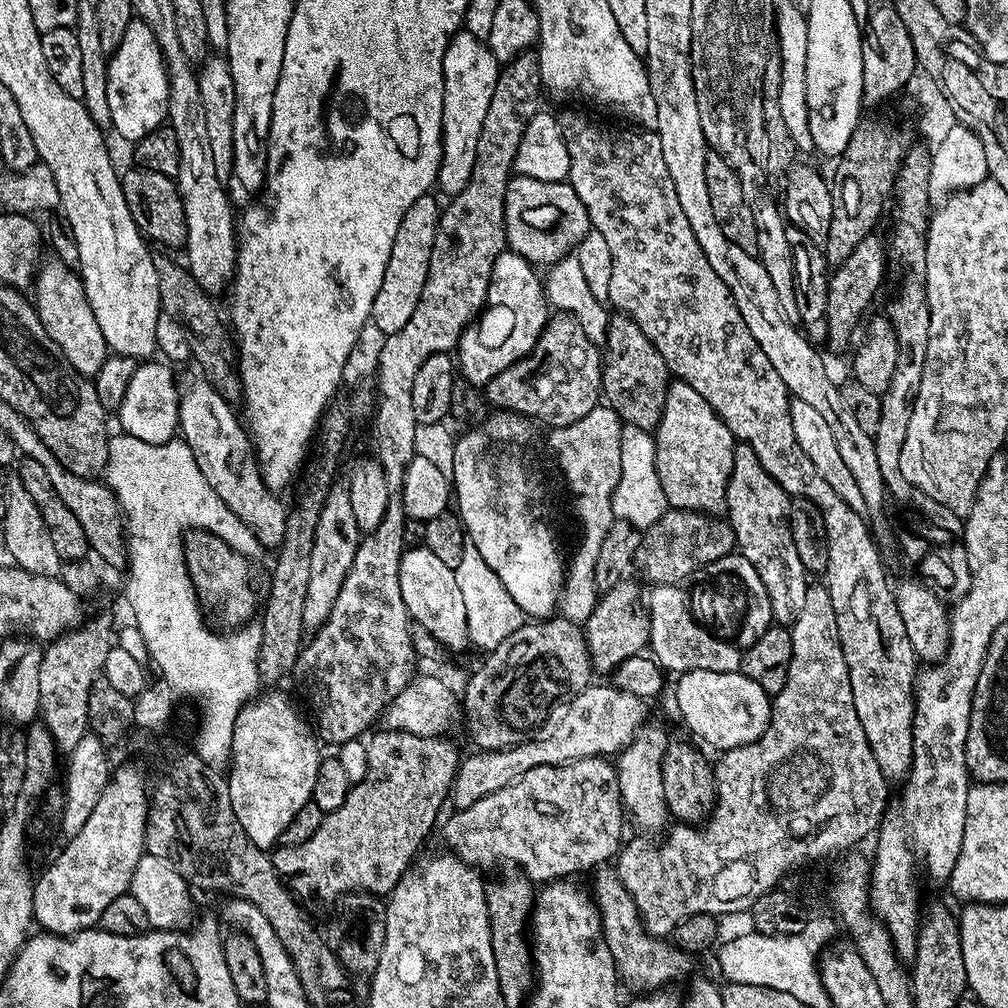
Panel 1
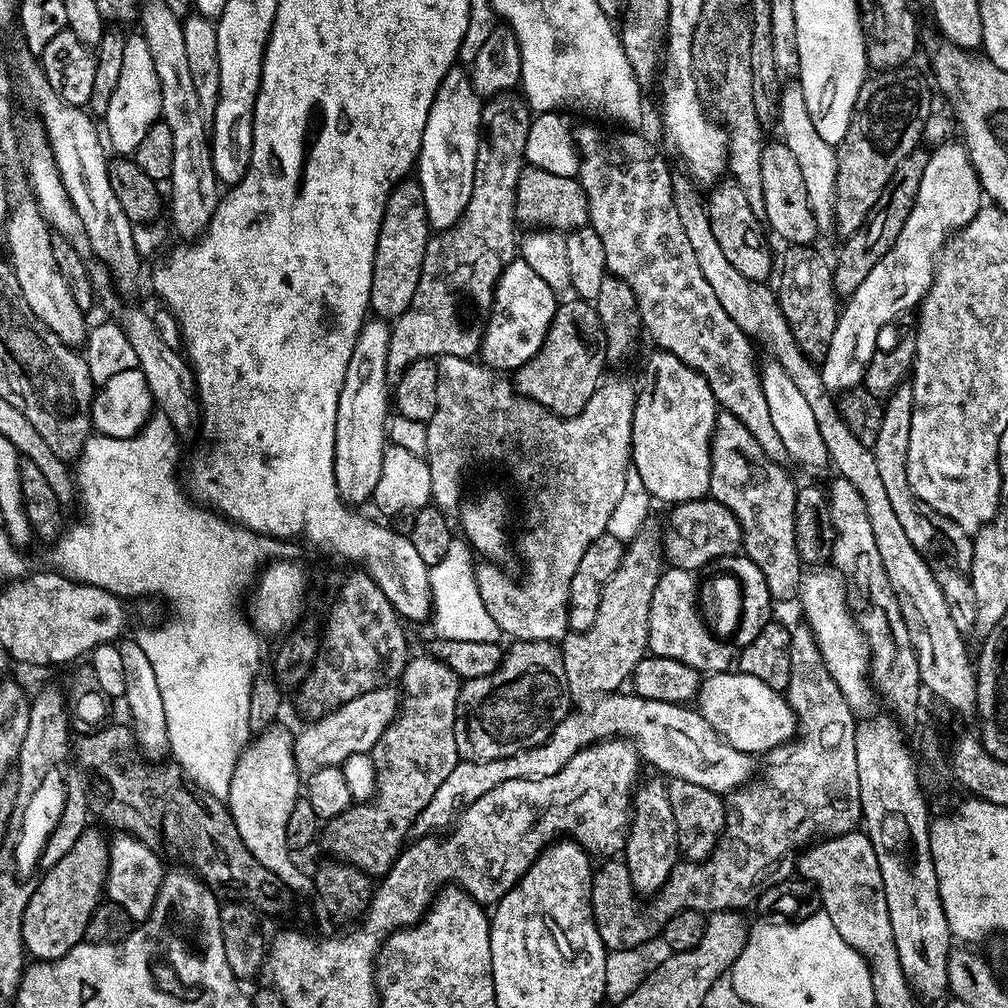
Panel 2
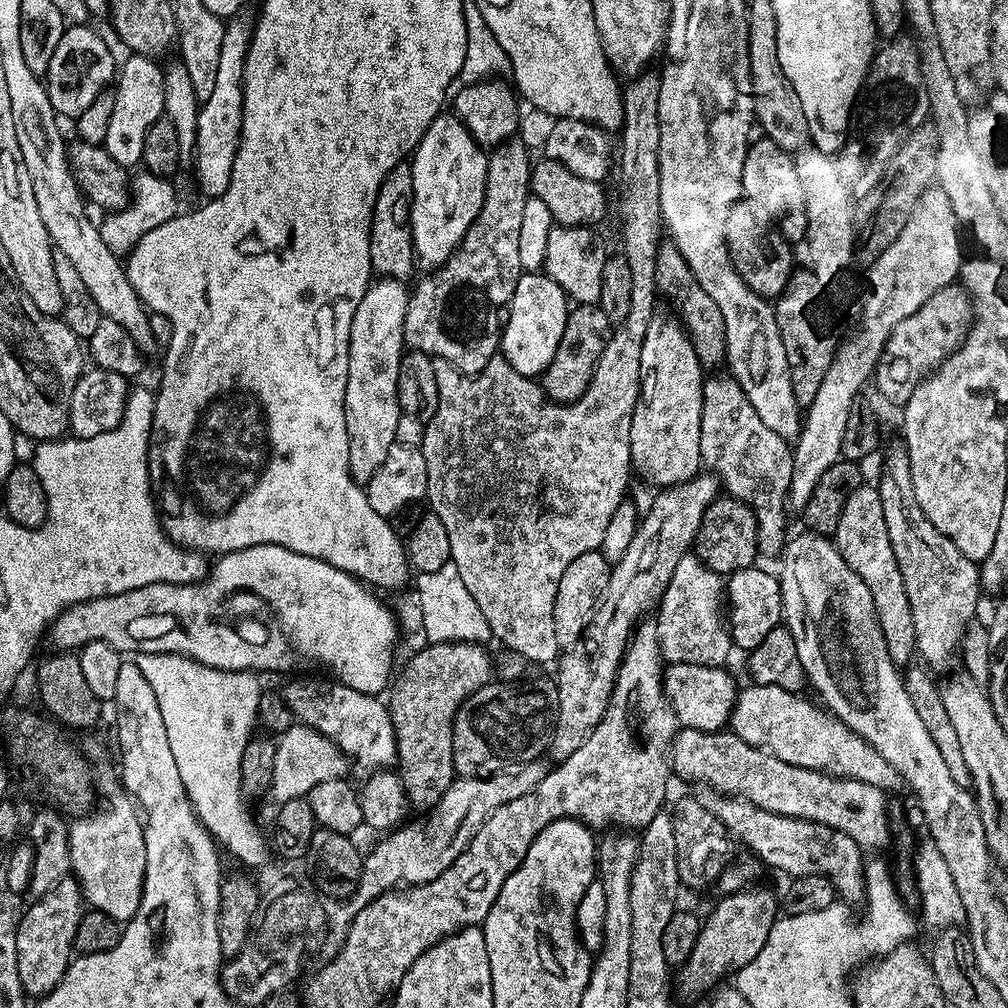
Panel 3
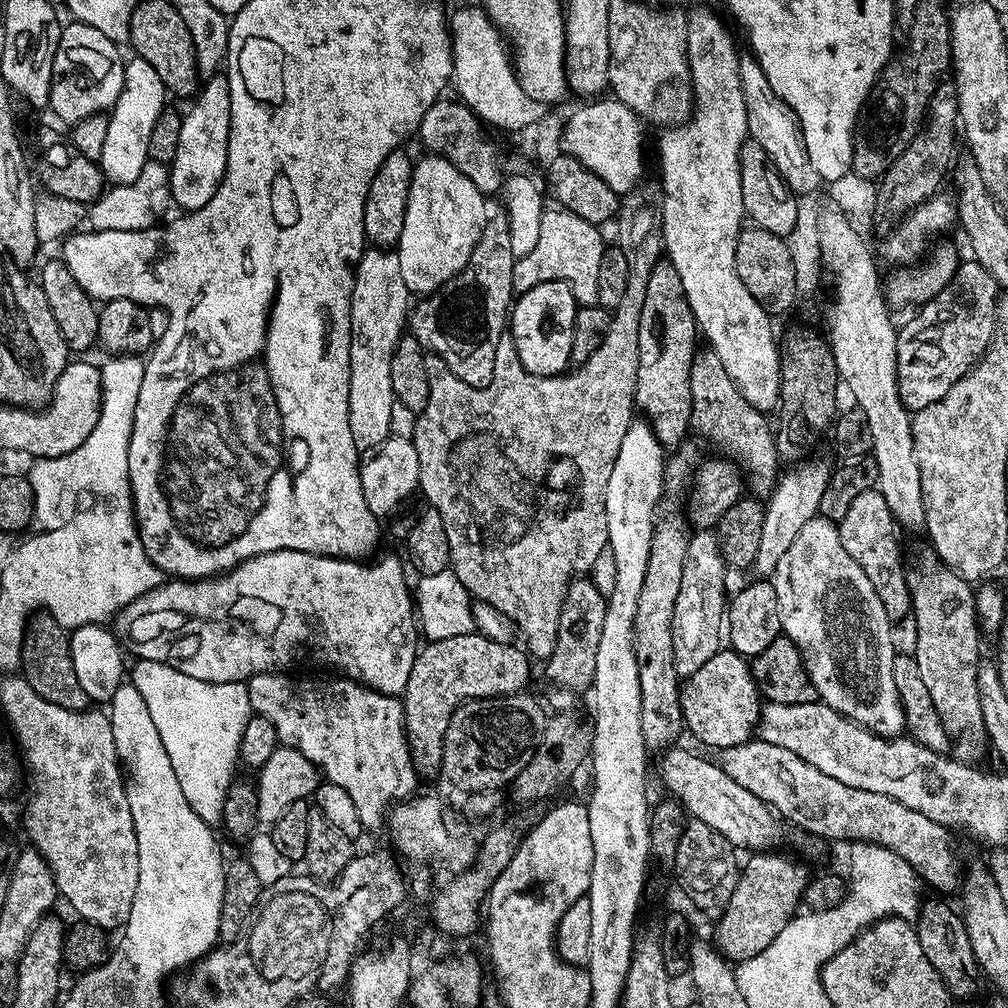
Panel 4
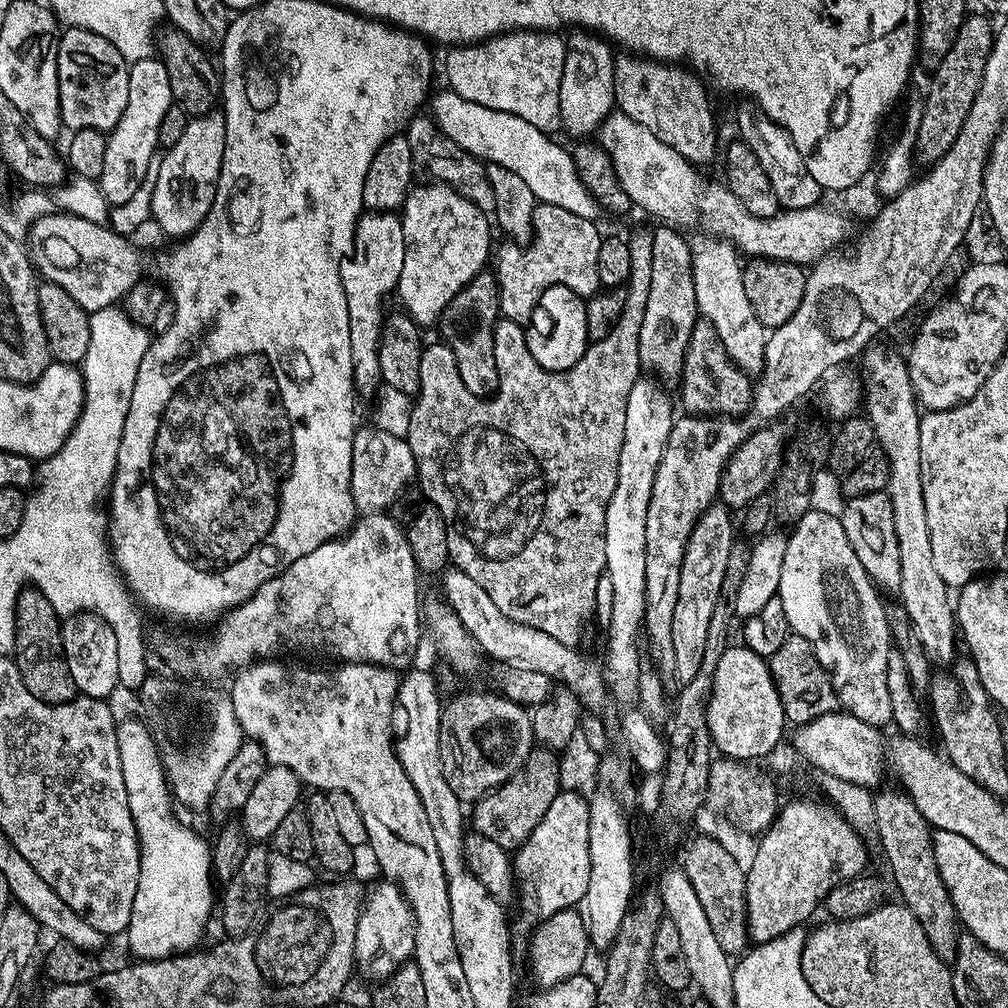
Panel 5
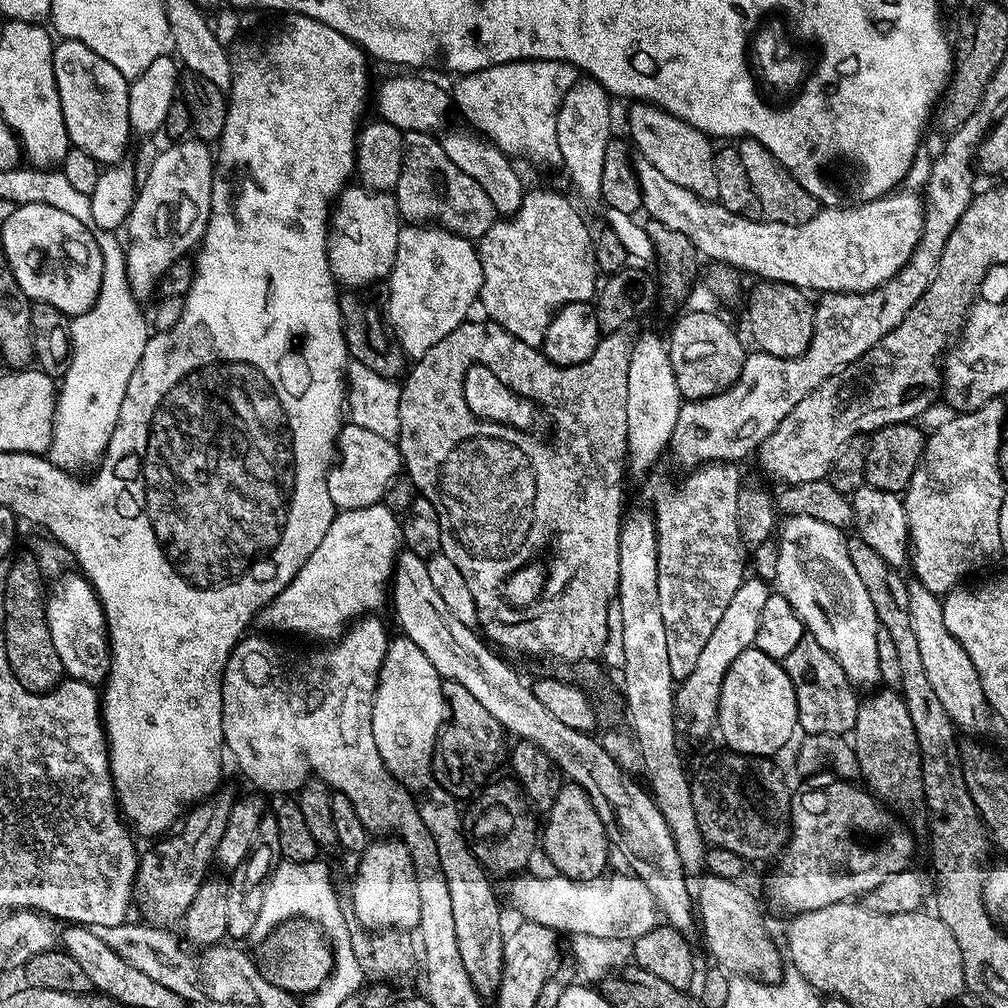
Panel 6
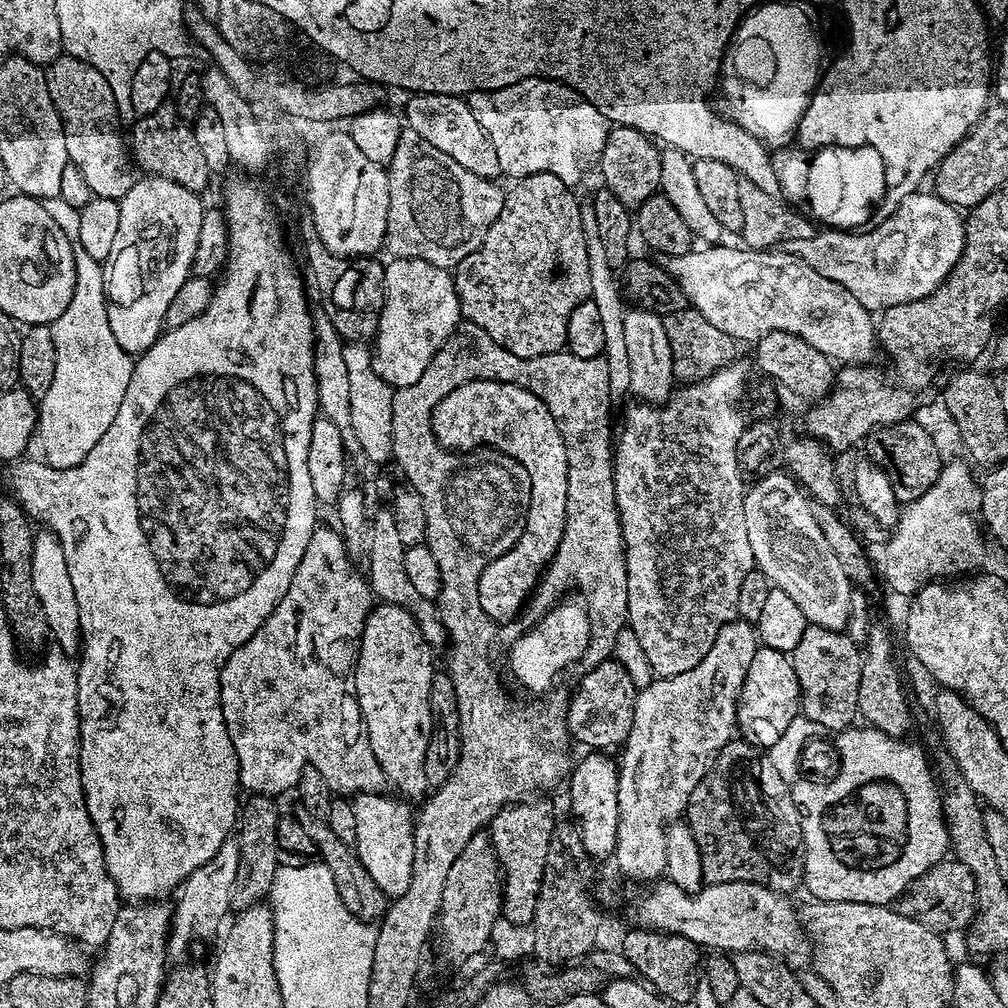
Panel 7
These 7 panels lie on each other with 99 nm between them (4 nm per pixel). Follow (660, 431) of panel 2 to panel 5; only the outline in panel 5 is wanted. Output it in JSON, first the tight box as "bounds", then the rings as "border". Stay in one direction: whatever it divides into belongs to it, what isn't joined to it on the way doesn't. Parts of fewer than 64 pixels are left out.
{"bounds":[640,226,698,382],"border":[[[672,226],[657,227],[652,233],[652,257],[650,258],[650,294],[646,298],[646,315],[642,318],[642,334],[640,335],[640,363],[645,369],[653,368],[655,375],[661,381],[672,382],[679,381],[682,370],[684,369],[684,359],[686,358],[686,346],[690,342],[690,334],[694,330],[698,319],[698,309],[696,307],[696,295],[694,294],[694,270],[692,269],[692,245],[689,237],[683,236],[683,231],[677,230]]]}

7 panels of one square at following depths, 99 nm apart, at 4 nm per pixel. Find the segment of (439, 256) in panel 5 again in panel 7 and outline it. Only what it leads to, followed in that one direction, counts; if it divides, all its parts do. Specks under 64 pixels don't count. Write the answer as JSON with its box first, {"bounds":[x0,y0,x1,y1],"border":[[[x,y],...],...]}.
{"bounds":[373,258,461,389],"border":[[[392,258],[384,270],[384,309],[374,337],[373,370],[393,389],[405,388],[426,370],[434,354],[461,323],[460,299],[453,273],[426,260]]]}

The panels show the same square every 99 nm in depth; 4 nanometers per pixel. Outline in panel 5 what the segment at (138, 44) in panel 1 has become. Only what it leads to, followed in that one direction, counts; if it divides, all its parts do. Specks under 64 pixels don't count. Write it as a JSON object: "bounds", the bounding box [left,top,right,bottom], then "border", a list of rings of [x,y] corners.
{"bounds":[98,55,174,206],"border":[[[155,55],[129,67],[129,98],[116,128],[107,133],[105,169],[98,179],[102,194],[115,206],[133,197],[147,170],[148,156],[158,150],[158,126],[162,114],[174,103],[164,61]]]}

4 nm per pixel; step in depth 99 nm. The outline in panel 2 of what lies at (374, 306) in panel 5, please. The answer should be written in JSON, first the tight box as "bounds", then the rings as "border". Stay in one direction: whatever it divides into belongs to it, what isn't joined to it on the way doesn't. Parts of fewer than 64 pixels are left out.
{"bounds":[334,318,391,506],"border":[[[372,318],[360,325],[360,336],[350,354],[350,366],[338,398],[334,478],[340,497],[349,506],[367,505],[378,486],[378,478],[382,478],[386,429],[390,421],[388,343],[391,337],[389,325],[383,319]]]}

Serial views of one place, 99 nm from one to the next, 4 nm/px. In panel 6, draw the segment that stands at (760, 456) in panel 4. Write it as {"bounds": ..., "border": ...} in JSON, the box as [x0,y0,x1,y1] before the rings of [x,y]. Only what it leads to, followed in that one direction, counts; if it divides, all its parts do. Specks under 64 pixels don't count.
{"bounds":[666,312,746,400],"border":[[[688,312],[680,317],[672,328],[672,333],[667,333],[666,343],[670,366],[674,370],[674,382],[678,382],[678,390],[684,400],[701,400],[724,392],[742,374],[742,366],[746,355],[746,347],[736,337],[736,332],[720,316],[712,312]]]}

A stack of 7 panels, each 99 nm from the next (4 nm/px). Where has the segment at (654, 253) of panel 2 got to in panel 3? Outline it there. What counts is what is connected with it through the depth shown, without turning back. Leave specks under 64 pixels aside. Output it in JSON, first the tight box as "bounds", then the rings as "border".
{"bounds":[656,242,725,366],"border":[[[670,242],[661,243],[660,252],[656,255],[656,286],[663,295],[665,292],[676,303],[675,311],[692,340],[701,365],[709,366],[708,364],[714,363],[715,360],[723,361],[725,355],[722,314],[710,294],[706,294],[706,290],[702,290],[700,285],[693,281],[682,254]]]}

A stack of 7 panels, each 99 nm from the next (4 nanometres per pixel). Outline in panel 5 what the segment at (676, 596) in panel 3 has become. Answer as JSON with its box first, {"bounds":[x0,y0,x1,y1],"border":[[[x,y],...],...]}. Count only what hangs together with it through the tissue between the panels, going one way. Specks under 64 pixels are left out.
{"bounds":[672,502,732,686],"border":[[[716,502],[707,508],[702,518],[694,526],[690,534],[690,542],[686,546],[686,558],[682,558],[682,582],[678,582],[678,606],[674,606],[674,670],[672,676],[677,685],[683,686],[694,678],[694,674],[701,669],[702,658],[707,648],[707,634],[709,633],[710,618],[713,617],[714,602],[718,599],[719,586],[726,576],[726,562],[729,561],[732,535],[732,520],[729,509]]]}

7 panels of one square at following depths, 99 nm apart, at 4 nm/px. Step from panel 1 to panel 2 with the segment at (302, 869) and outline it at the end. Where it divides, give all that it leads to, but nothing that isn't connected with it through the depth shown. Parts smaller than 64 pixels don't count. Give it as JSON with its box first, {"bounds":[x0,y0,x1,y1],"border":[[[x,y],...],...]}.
{"bounds":[322,654,461,878],"border":[[[429,654],[413,655],[409,659],[402,677],[402,711],[384,731],[382,738],[378,738],[370,753],[376,771],[376,795],[371,800],[353,803],[340,816],[327,821],[323,829],[322,844],[324,840],[335,859],[353,864],[373,878],[382,878],[391,870],[392,863],[400,857],[409,839],[408,831],[413,831],[422,810],[426,810],[426,802],[434,798],[438,786],[446,782],[450,770],[454,770],[454,766],[461,761],[456,749],[456,700],[460,696],[461,683],[461,678],[450,666]]]}

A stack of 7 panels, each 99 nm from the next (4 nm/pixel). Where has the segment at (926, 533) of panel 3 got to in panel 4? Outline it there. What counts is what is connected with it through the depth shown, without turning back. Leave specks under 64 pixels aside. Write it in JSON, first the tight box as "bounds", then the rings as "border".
{"bounds":[908,563,986,762],"border":[[[943,563],[928,564],[908,572],[912,592],[911,619],[916,619],[914,655],[924,685],[930,690],[934,708],[951,740],[954,756],[965,762],[980,762],[986,750],[986,737],[978,700],[978,668],[982,659],[982,629],[976,618],[973,585]]]}

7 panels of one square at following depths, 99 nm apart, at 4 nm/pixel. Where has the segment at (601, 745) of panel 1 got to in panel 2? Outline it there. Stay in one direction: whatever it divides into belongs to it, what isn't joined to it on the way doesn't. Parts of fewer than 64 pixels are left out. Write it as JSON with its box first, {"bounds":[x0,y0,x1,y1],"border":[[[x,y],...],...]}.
{"bounds":[414,694,758,834],"border":[[[605,694],[599,698],[593,699],[589,708],[584,708],[581,712],[573,711],[564,721],[558,722],[556,728],[549,735],[548,740],[536,747],[527,748],[525,752],[519,752],[506,758],[497,760],[461,760],[450,770],[450,775],[442,786],[438,786],[438,791],[434,793],[434,798],[426,802],[426,810],[416,820],[414,828],[420,834],[432,834],[436,828],[448,830],[459,821],[460,816],[482,794],[490,794],[494,786],[498,786],[507,780],[526,780],[532,777],[542,777],[554,774],[562,770],[570,758],[582,751],[583,748],[596,744],[600,740],[609,740],[612,737],[621,737],[629,740],[635,745],[635,748],[642,757],[645,765],[653,764],[656,768],[664,768],[663,775],[673,780],[685,780],[686,782],[695,782],[698,786],[706,786],[706,790],[714,790],[721,794],[731,794],[738,788],[743,788],[745,784],[757,775],[758,764],[756,764],[749,753],[738,750],[734,746],[726,743],[719,734],[706,722],[706,718],[695,707],[688,704],[675,704],[674,702],[658,702],[657,700],[647,700],[635,694]]]}

